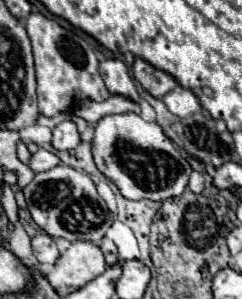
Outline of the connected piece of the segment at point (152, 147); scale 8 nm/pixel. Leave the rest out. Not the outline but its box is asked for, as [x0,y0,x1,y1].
[92,113,190,201]

